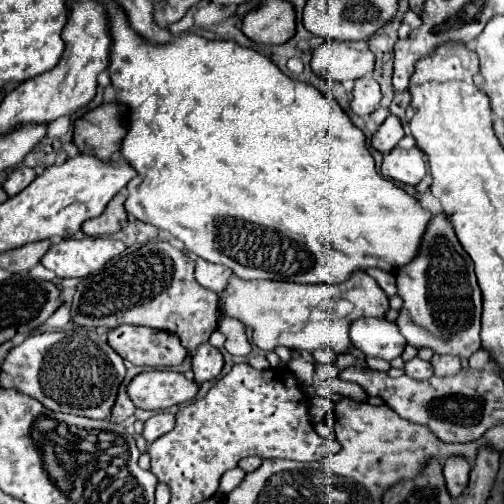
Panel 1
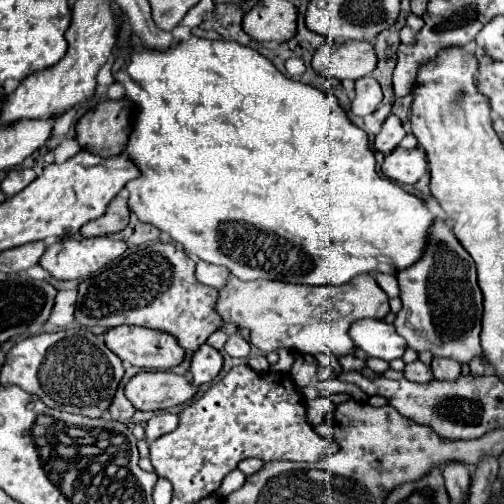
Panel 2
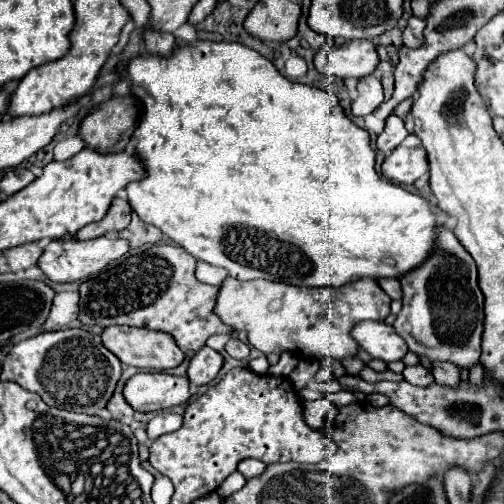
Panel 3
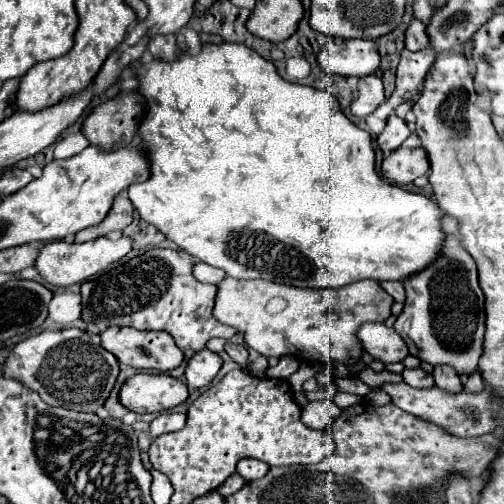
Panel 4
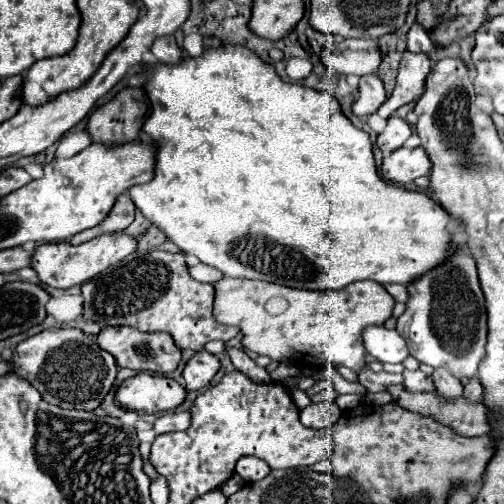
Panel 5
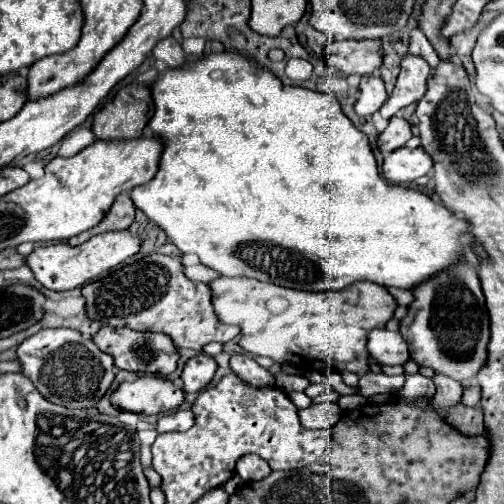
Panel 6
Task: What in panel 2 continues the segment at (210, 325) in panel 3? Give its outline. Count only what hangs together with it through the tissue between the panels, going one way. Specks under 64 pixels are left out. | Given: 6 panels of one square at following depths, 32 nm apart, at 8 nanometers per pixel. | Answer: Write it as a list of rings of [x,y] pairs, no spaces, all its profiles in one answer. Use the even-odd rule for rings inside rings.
[[[152,242],[150,246],[128,254],[110,264],[102,272],[78,284],[74,320],[80,326],[146,326],[168,332],[178,338],[184,350],[194,352],[208,340],[212,332],[222,328],[216,312],[218,290],[204,286],[194,276],[194,260],[168,242]]]

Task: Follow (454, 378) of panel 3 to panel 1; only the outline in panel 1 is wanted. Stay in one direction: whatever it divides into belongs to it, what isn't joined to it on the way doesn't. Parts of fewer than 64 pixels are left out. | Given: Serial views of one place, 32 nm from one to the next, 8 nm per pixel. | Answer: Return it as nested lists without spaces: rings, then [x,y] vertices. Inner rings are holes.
[[[434,354],[432,356],[432,366],[434,366],[434,374],[436,376],[454,376],[456,372],[460,372],[460,358],[458,356],[442,356],[442,354]]]

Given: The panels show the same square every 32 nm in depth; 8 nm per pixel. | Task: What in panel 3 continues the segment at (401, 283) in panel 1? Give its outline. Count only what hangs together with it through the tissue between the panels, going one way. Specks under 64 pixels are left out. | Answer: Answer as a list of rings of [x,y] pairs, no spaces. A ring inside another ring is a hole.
[[[442,224],[436,226],[436,244],[430,252],[430,256],[424,260],[424,264],[412,268],[410,272],[400,276],[402,284],[402,310],[398,314],[398,320],[406,320],[406,332],[402,336],[410,344],[410,350],[418,352],[420,356],[428,356],[432,362],[436,360],[450,360],[458,364],[460,368],[470,368],[480,358],[480,340],[482,340],[482,322],[484,322],[484,296],[478,288],[476,278],[476,264],[472,256],[464,250],[464,246],[458,242],[458,238],[446,230]]]

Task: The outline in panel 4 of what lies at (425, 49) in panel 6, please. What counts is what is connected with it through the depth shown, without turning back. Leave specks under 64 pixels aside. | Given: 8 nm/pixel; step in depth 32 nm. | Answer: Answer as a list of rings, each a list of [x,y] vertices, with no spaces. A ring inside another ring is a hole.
[[[412,18],[410,26],[408,26],[408,30],[406,30],[406,40],[404,40],[404,44],[406,44],[408,50],[422,50],[422,48],[428,46],[426,26],[424,26],[420,20]]]

